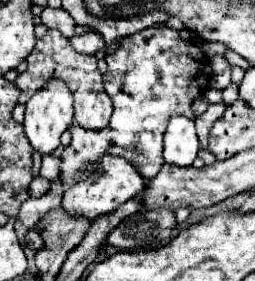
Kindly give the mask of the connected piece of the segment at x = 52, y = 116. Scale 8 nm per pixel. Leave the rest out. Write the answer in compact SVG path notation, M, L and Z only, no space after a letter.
M53 77L51 81L47 81L41 89L37 89L31 99L27 101L27 111L25 111L25 121L23 121L23 127L25 127L25 133L27 133L27 139L29 143L33 145L35 151L39 151L41 155L45 153L51 153L59 147L59 137L61 133L71 125L73 121L73 93L71 89L57 77Z

